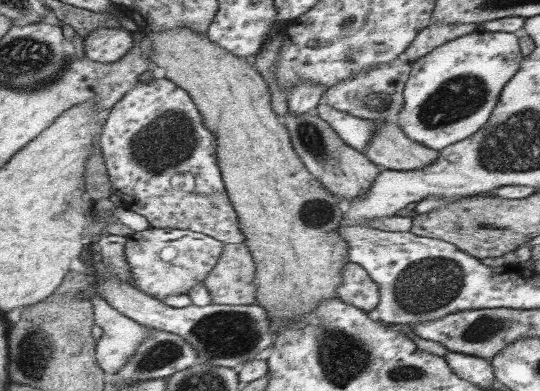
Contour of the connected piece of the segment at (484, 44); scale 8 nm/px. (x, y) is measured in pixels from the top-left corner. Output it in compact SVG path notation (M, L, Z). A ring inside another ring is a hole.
M477 30L411 61L401 111L393 118L409 139L440 151L468 138L488 120L503 86L520 68L518 35Z

